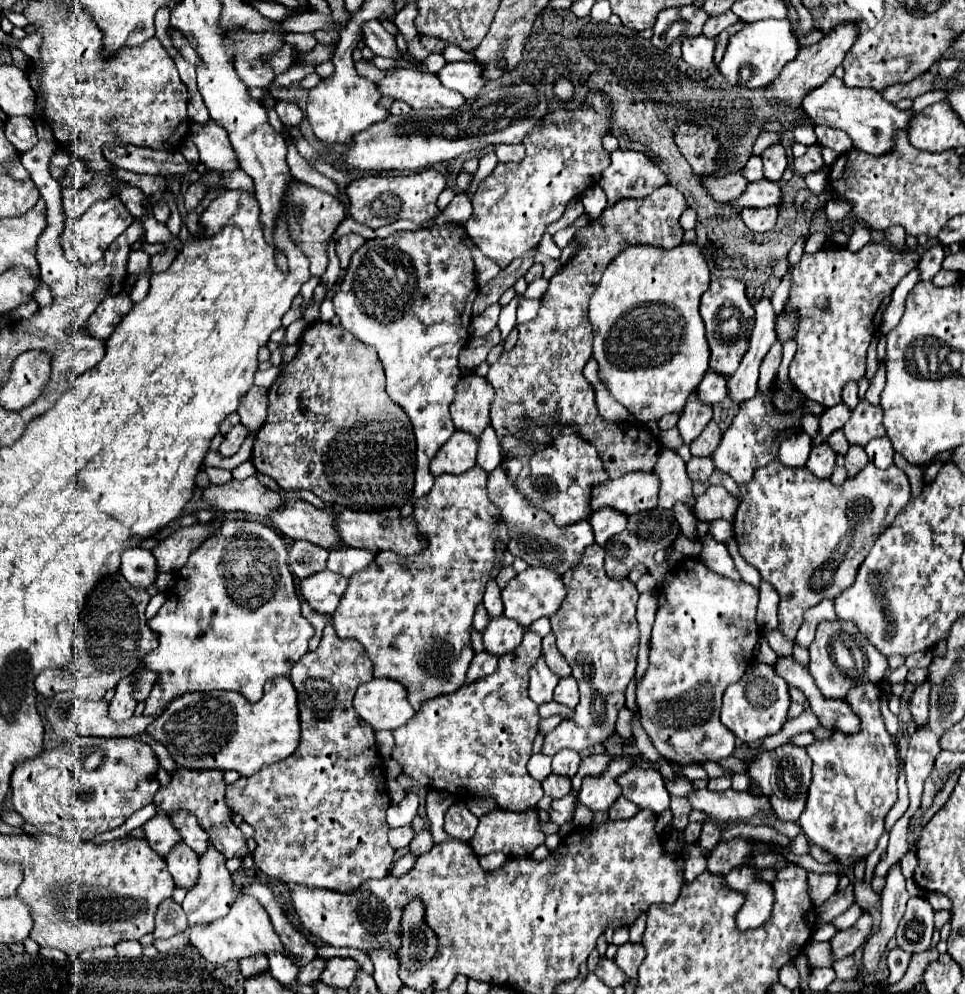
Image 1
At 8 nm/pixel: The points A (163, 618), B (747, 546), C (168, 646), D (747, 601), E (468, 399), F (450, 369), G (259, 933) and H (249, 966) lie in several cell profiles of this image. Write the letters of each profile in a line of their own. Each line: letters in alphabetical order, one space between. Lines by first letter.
A C
B
D
E
F
G
H

